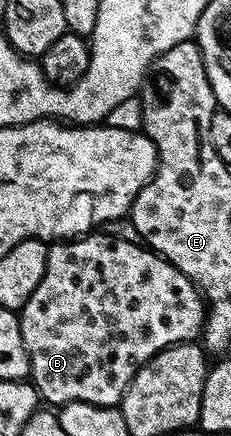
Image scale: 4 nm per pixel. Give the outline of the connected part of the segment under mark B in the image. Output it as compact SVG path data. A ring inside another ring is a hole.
M91 231L51 244L46 250L44 279L40 279L20 311L18 322L30 356L29 380L38 390L39 398L50 407L73 401L121 406L122 396L136 371L148 359L170 345L197 342L206 324L208 306L202 294L171 261L165 261L137 240L125 241L102 232L106 231Z

